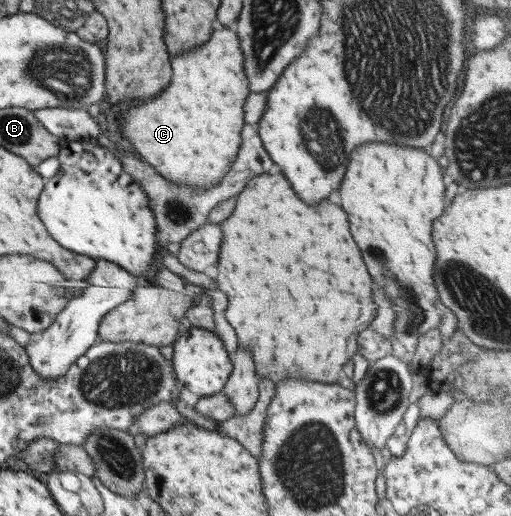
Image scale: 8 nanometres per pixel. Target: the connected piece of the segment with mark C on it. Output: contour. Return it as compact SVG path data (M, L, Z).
M215 23L213 32L210 34L210 39L204 45L196 46L196 48L184 52L184 54L170 56L170 60L172 80L170 80L168 88L166 88L156 100L150 100L148 104L138 104L136 108L128 108L128 112L124 112L124 114L120 116L124 122L120 122L118 128L122 137L125 137L144 162L155 169L156 174L160 174L162 178L166 178L166 180L170 180L170 182L182 182L182 186L184 186L184 188L190 188L190 190L192 190L192 188L194 188L194 190L196 190L196 188L198 188L198 190L208 190L208 188L212 188L212 186L216 186L216 184L220 182L222 176L224 176L224 172L226 172L226 170L230 168L230 164L234 162L236 152L238 152L238 147L240 147L241 144L241 130L245 124L244 100L246 100L246 96L249 93L248 79L245 76L243 68L242 49L240 49L239 39L236 37L234 29L228 29Z

